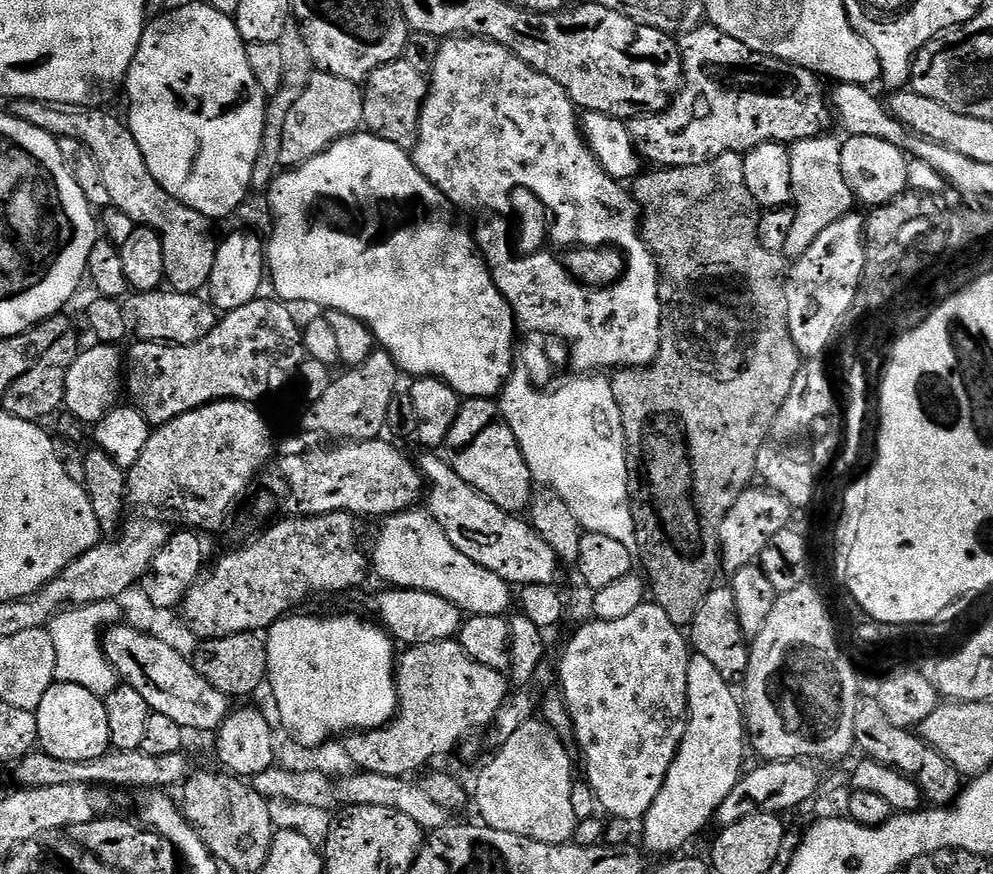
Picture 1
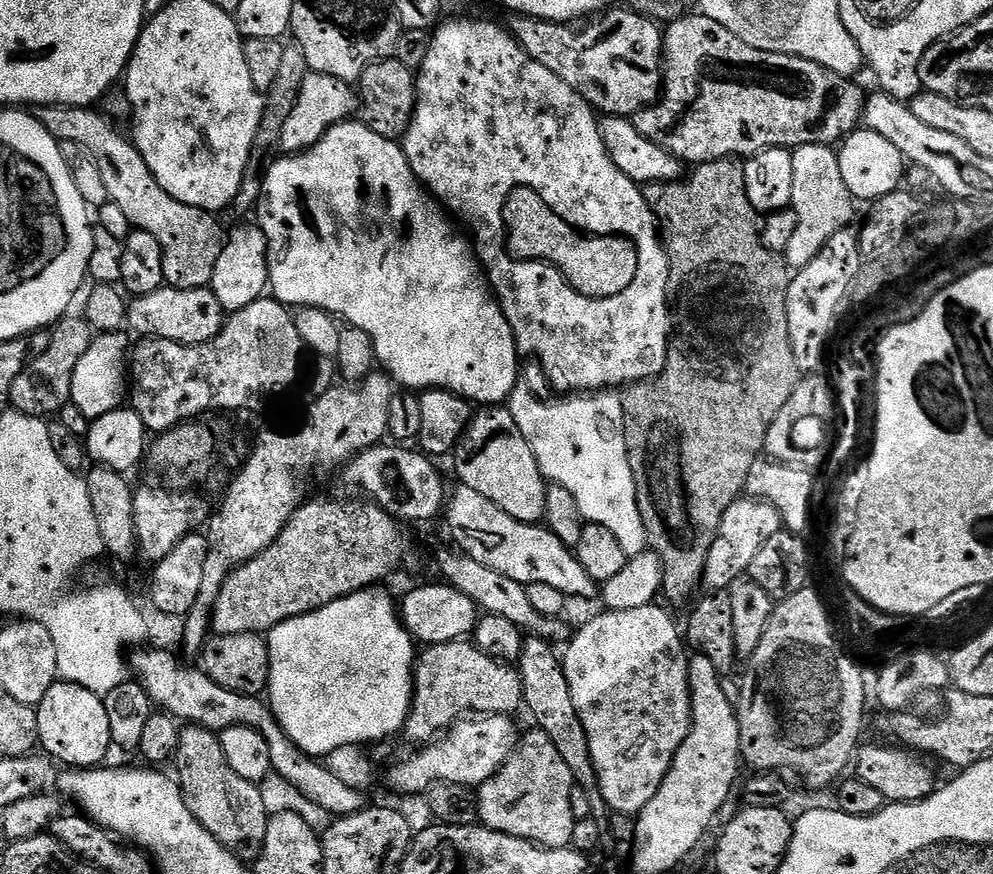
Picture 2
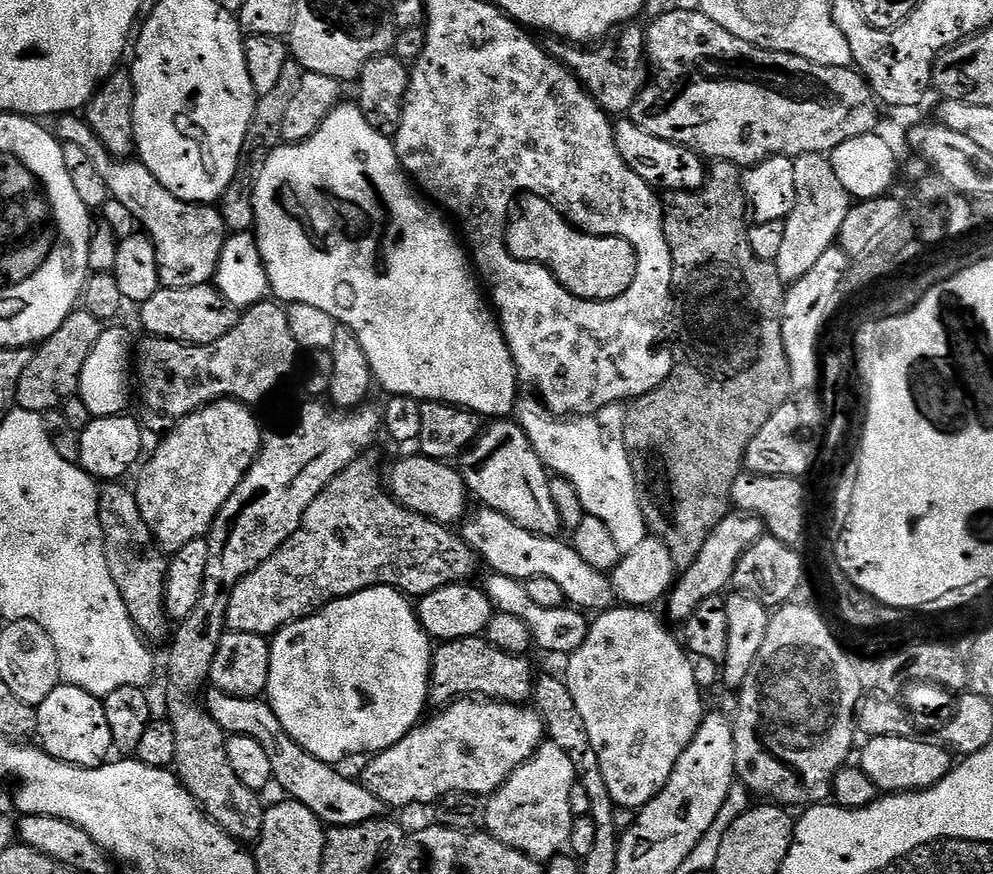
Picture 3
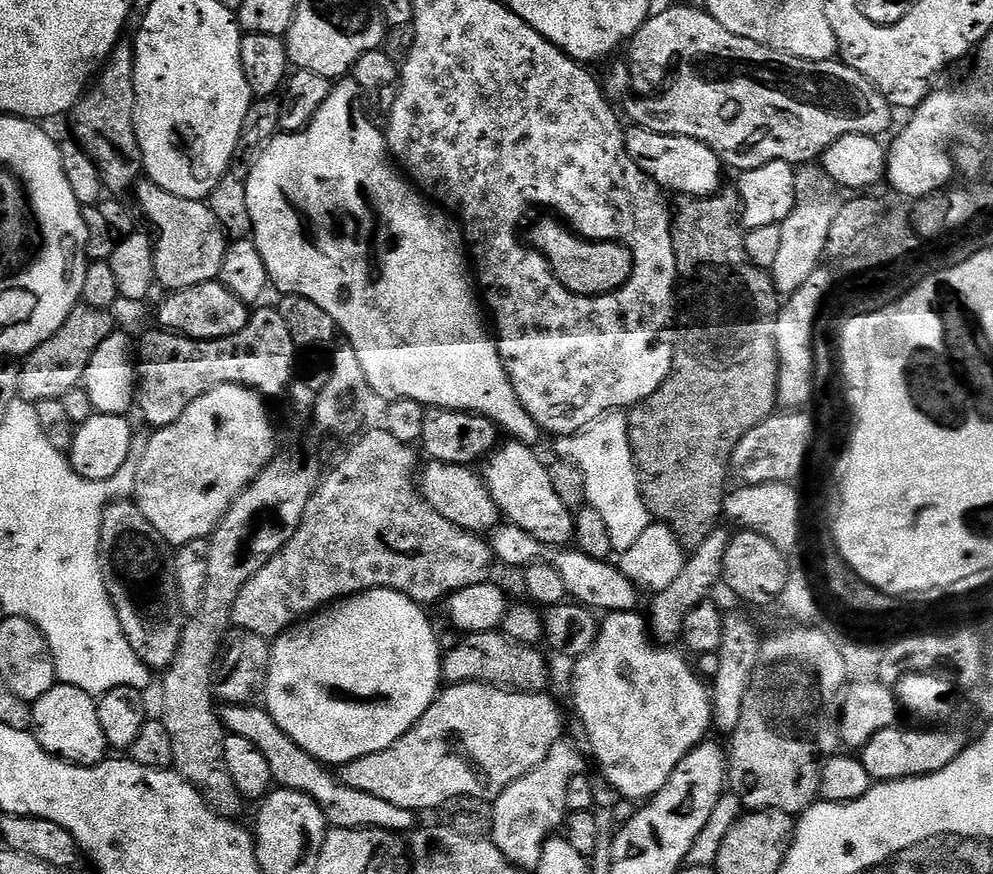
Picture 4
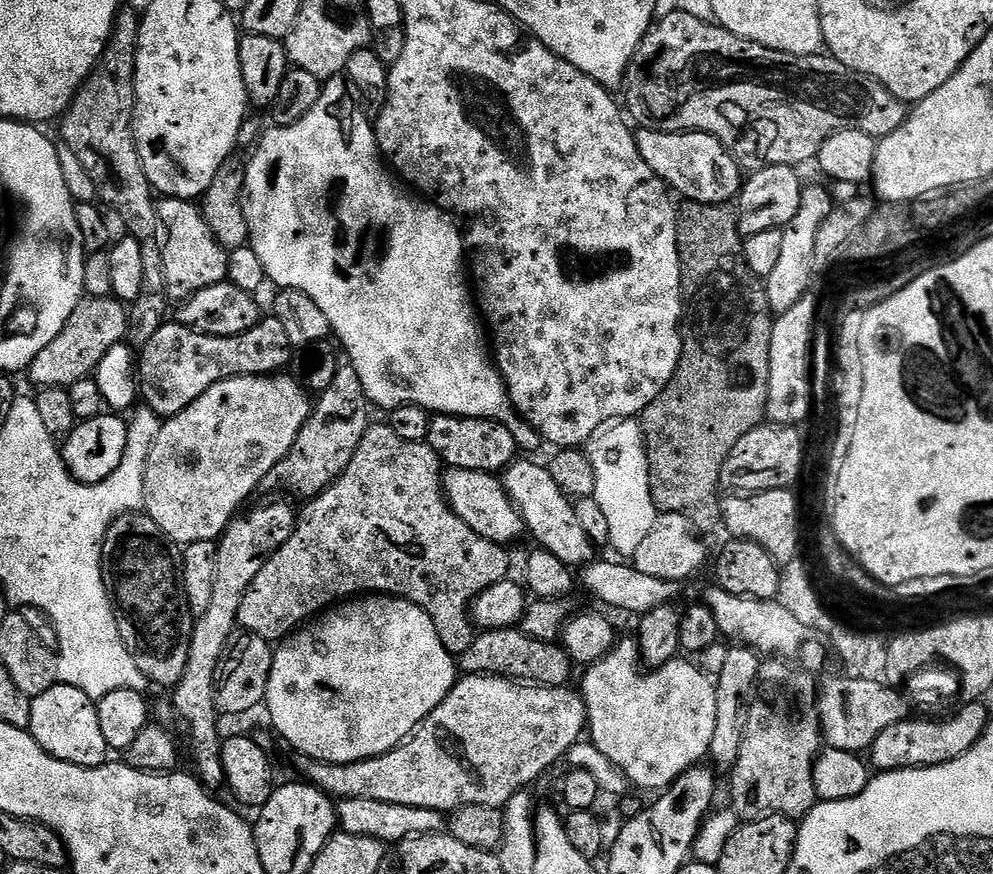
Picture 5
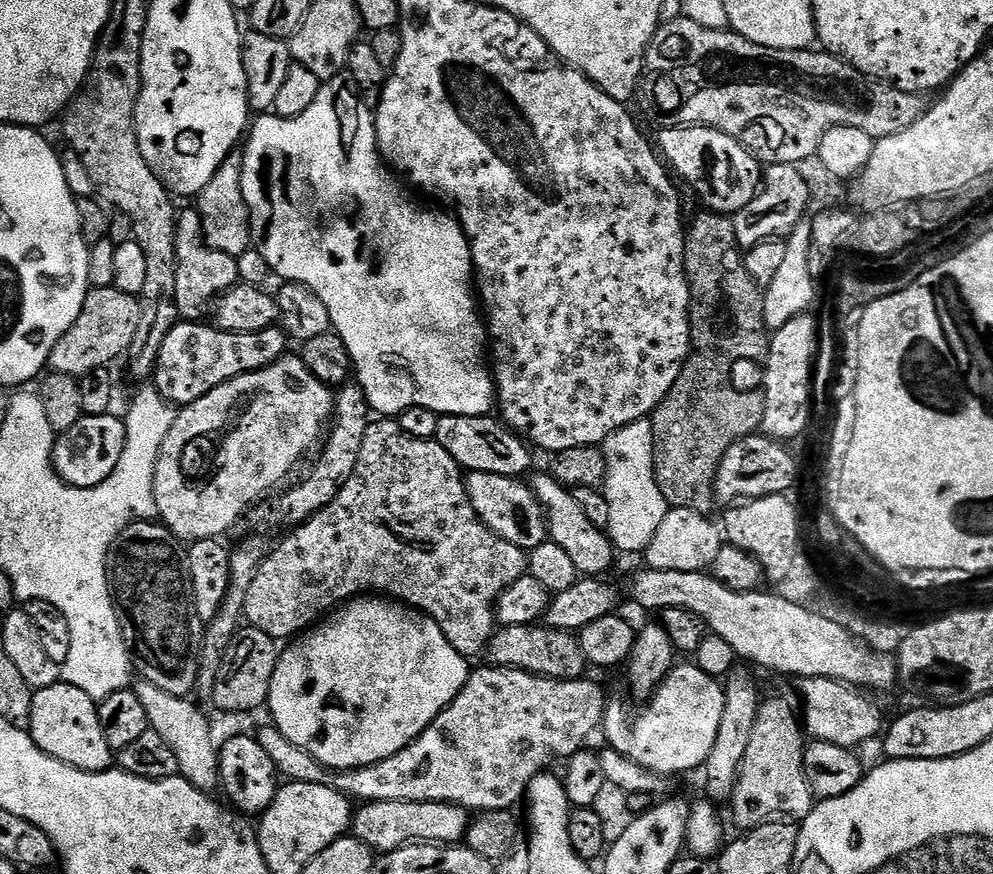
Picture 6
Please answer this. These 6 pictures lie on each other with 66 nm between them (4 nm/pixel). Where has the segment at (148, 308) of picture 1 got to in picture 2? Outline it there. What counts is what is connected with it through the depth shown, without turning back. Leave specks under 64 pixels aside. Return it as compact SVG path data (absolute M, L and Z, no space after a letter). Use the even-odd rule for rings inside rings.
M167 286L154 290L154 294L137 296L128 305L128 323L129 329L133 328L137 332L137 337L150 340L169 340L179 344L205 344L224 329L226 313L222 302L214 298L211 287L195 288L194 290L178 290Z

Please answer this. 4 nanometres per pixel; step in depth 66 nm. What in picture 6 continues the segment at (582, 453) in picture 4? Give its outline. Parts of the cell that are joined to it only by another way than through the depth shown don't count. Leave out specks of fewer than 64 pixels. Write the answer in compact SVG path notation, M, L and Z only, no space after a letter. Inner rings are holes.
M645 418L618 430L609 436L602 445L604 461L608 472L604 475L602 491L608 503L609 518L607 533L612 547L617 553L643 553L654 530L662 526L670 505L662 498L654 474L654 440L652 421Z

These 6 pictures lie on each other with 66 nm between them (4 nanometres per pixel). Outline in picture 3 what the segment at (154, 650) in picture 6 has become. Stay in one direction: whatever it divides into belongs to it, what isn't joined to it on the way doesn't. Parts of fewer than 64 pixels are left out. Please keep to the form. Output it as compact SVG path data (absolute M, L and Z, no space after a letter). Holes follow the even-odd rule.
M124 482L105 483L100 488L98 518L102 526L104 557L106 566L110 566L110 578L114 578L114 586L118 586L122 602L126 602L126 610L137 632L149 641L160 640L164 635L165 639L170 632L170 621L164 609L169 557L152 537L150 526L146 526L142 510L138 510L135 491L129 485L127 488Z

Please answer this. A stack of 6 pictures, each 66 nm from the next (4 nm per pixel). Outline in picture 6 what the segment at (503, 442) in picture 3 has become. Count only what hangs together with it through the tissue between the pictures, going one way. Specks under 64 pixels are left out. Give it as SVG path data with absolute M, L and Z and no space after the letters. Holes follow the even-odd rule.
M551 474L535 476L531 477L533 480L530 480L530 487L532 493L536 495L536 501L544 510L544 519L548 521L548 539L554 541L562 550L566 550L574 566L578 566L581 577L603 577L604 571L612 564L612 556L614 557L614 549L607 531L592 525L582 514L582 508L578 506L575 495L564 485L559 484Z

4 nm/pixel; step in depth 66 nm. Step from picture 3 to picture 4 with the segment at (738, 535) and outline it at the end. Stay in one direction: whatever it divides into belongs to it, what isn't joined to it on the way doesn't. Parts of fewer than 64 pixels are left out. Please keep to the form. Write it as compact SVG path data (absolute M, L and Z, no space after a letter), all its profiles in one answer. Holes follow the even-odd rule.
M723 530L712 532L696 549L687 557L682 574L666 586L666 590L655 593L651 597L652 605L646 611L646 619L650 629L650 635L655 643L661 646L672 646L683 641L686 618L694 606L698 606L703 600L709 599L713 595L712 591L721 583L723 574L723 559L726 555L729 533Z

